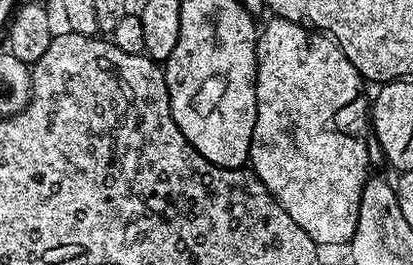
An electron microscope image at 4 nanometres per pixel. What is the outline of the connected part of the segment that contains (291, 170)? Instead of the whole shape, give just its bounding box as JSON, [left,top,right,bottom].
[248,20,371,246]

